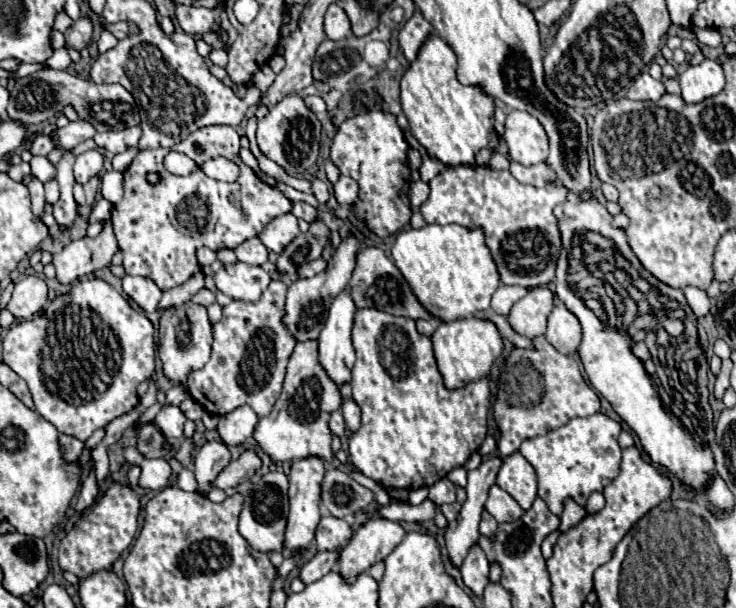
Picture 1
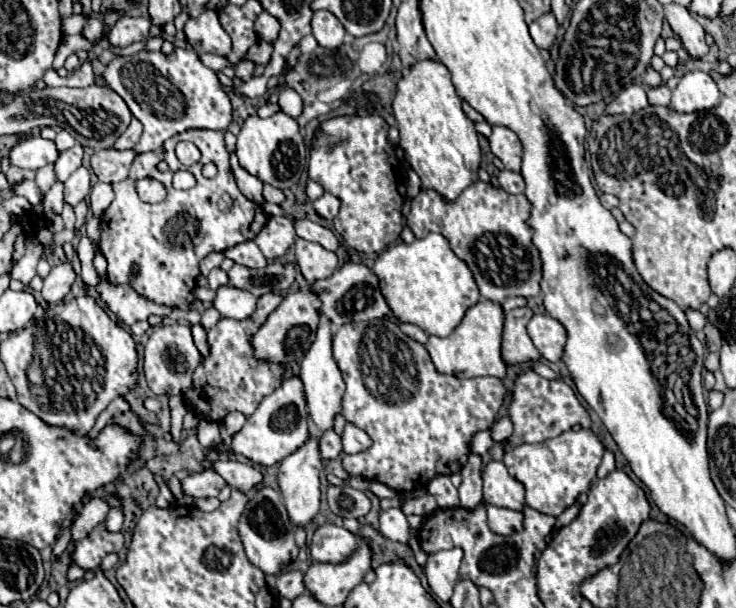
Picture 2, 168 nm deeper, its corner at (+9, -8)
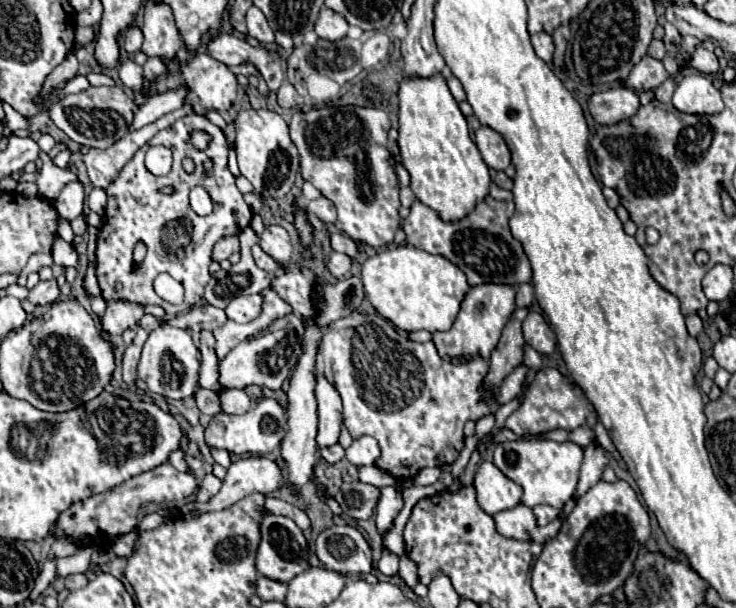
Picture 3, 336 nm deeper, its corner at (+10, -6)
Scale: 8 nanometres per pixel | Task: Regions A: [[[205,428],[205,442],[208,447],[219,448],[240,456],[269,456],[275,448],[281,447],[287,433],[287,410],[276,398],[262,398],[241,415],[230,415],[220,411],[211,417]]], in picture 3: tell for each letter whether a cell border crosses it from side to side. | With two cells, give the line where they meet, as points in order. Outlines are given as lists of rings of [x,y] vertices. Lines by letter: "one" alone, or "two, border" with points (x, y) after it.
A: one

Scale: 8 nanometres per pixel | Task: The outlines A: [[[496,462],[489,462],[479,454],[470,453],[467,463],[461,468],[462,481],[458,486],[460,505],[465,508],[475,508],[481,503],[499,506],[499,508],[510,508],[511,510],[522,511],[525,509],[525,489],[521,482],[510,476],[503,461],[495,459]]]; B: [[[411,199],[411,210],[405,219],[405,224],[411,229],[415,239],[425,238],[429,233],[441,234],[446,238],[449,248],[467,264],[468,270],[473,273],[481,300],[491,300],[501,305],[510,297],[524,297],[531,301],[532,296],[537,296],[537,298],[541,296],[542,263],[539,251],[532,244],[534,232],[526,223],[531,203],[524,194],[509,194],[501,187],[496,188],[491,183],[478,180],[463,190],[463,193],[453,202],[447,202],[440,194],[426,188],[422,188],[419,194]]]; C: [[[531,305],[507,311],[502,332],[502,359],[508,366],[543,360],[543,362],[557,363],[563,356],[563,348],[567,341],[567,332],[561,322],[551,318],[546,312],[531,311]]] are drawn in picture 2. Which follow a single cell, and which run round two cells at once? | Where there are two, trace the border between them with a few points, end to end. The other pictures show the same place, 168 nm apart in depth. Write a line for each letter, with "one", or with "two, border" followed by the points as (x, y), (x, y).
A: two, border (485, 461), (481, 467), (481, 493), (484, 502)
B: one
C: two, border (536, 313), (525, 327), (528, 337), (542, 359)

